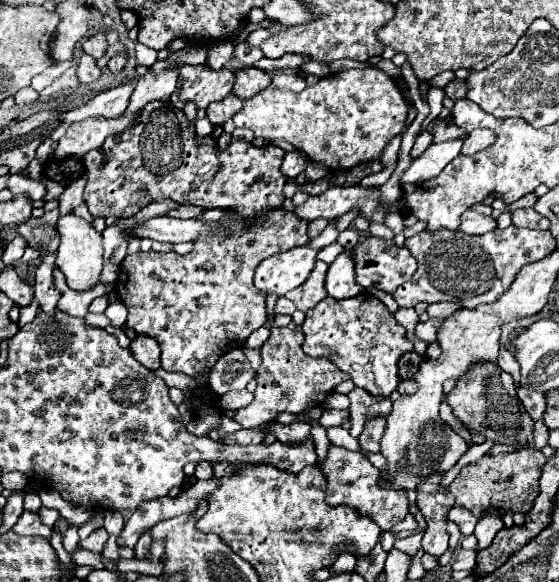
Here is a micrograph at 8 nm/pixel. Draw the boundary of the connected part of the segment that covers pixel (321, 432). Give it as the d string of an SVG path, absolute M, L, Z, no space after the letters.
M321 425L314 426L311 430L311 436L314 438L318 463L321 463L326 458L327 451L330 446L326 429Z

